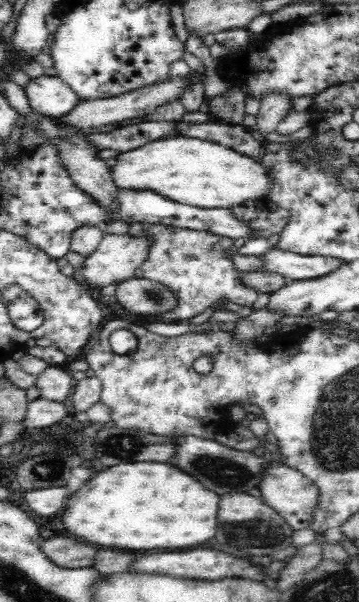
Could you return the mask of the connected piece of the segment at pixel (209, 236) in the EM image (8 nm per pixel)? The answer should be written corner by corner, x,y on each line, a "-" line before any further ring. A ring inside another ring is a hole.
132,223
128,234
152,235
150,253
143,264
135,269
135,277
148,278
163,283
177,297
177,306
168,313
155,315
157,321
177,322
190,320
205,312
217,300
225,298
241,306
251,306
259,293
239,279
239,271
231,261
232,238
219,236
206,230
166,227

